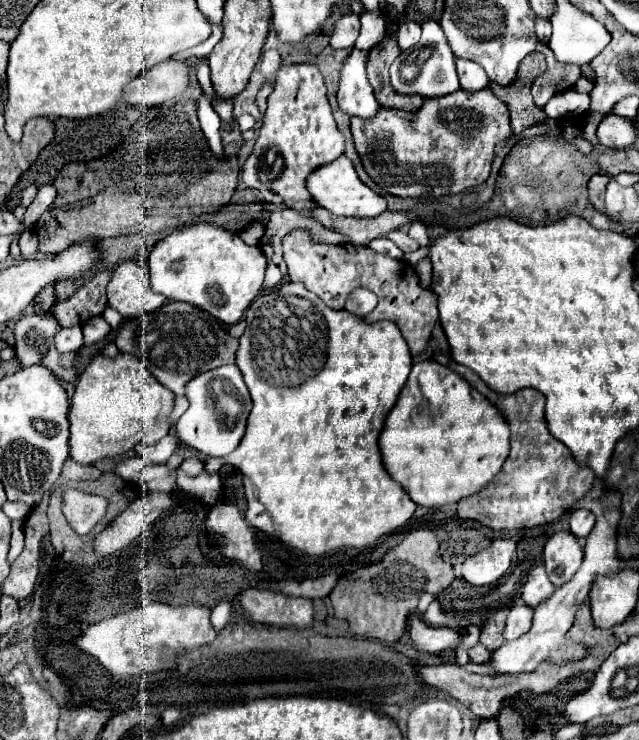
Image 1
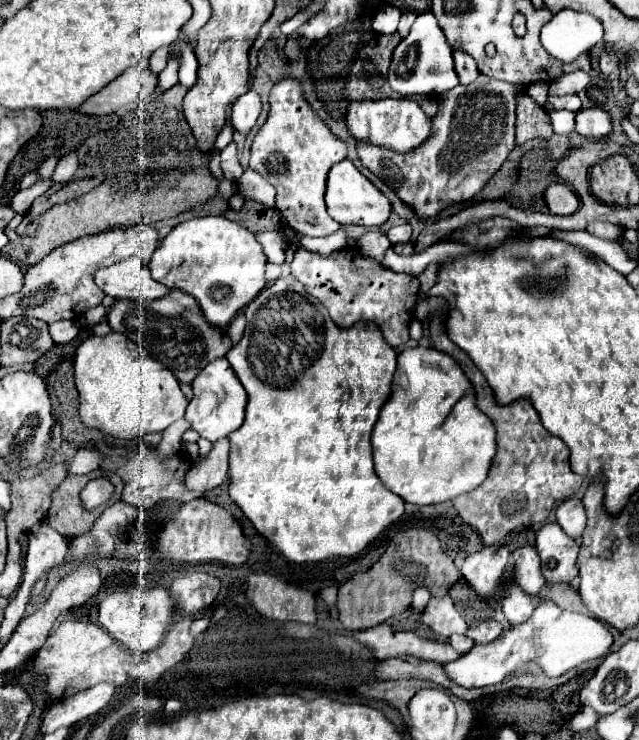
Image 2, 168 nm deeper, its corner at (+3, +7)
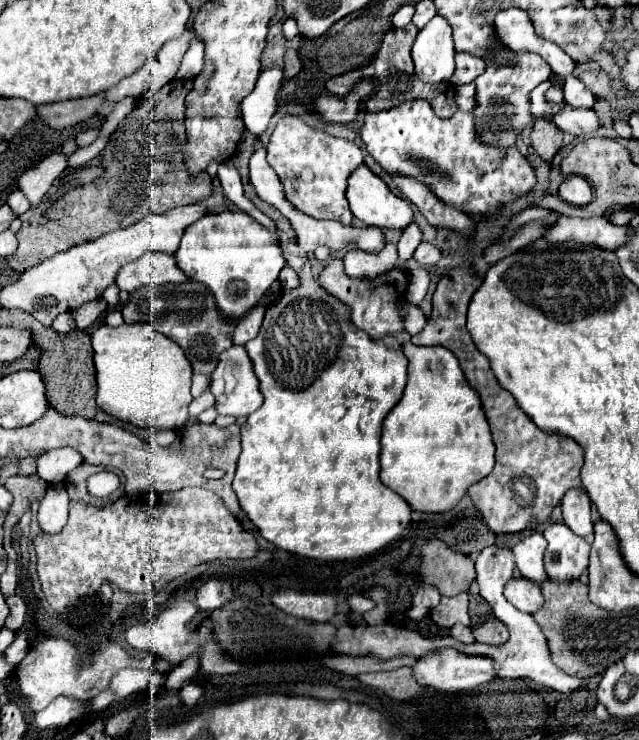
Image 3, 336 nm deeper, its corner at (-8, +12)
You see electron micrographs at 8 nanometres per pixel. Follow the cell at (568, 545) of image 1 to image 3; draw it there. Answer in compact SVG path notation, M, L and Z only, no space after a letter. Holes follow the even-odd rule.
M562 522L548 524L544 538L548 540L544 554L546 576L556 582L580 578L580 574L588 568L590 544Z

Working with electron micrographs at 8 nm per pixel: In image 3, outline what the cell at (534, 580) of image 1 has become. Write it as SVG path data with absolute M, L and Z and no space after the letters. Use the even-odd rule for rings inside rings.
M540 532L524 538L522 542L518 542L512 552L514 552L514 560L516 560L516 568L522 572L524 578L532 580L532 582L544 582L546 580L546 572L544 572L544 550L546 550L546 540Z

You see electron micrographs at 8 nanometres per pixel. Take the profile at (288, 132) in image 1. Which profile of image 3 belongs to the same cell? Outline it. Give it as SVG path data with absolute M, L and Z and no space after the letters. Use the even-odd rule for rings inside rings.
M284 116L270 136L268 162L276 170L284 194L294 208L318 220L338 220L342 224L352 222L354 216L346 200L346 182L364 162L362 150L354 142L314 130L296 116Z

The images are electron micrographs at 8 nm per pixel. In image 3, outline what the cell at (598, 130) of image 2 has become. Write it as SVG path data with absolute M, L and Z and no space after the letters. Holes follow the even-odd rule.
M564 106L564 110L552 116L552 122L560 132L570 132L572 136L586 136L598 128L598 116L588 108Z

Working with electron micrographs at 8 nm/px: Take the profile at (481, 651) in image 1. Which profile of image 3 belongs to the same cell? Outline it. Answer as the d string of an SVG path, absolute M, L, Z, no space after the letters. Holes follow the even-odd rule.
M454 624L454 626L450 628L450 636L456 638L456 640L460 640L462 644L470 644L470 642L474 642L472 630L470 630L468 626L464 626L464 624Z

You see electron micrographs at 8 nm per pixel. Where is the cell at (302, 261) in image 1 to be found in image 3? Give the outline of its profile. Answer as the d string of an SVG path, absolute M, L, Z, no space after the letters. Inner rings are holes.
M334 258L326 264L326 268L320 274L320 286L328 290L332 296L336 296L340 302L350 306L352 310L352 322L354 326L366 330L374 338L382 338L386 334L394 334L402 330L402 320L400 320L400 302L404 300L408 276L404 270L390 270L374 280L354 280L344 274L342 260Z

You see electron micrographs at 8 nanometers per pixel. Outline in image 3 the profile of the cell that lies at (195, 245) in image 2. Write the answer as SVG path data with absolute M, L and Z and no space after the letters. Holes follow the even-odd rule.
M220 212L208 214L190 224L182 236L176 252L180 270L206 284L226 318L242 318L278 280L280 270L286 266L278 238L262 224L252 220L246 212Z

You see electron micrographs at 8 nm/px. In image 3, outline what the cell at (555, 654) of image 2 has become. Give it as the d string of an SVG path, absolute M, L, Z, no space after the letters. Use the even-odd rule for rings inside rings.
M452 648L430 652L412 666L412 676L418 684L426 688L434 688L438 692L460 692L460 690L472 690L484 682L490 682L494 678L492 662L482 656L464 656Z

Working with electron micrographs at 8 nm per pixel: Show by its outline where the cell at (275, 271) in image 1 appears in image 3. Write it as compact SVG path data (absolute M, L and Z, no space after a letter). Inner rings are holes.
M284 266L282 272L280 272L280 282L286 290L292 290L292 288L300 286L300 276L290 266Z

